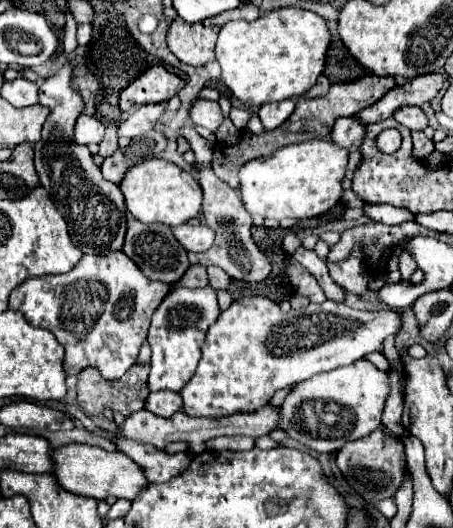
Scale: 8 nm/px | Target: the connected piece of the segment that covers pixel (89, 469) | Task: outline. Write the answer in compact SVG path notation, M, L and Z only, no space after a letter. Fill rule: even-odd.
M64 445L60 447L60 471L54 471L56 479L60 479L62 487L66 491L72 491L76 495L84 495L84 497L94 497L94 499L106 499L108 495L112 497L122 497L122 499L136 499L144 489L148 489L148 479L144 469L134 463L126 453L122 451L104 451L100 447L90 447L90 445Z

